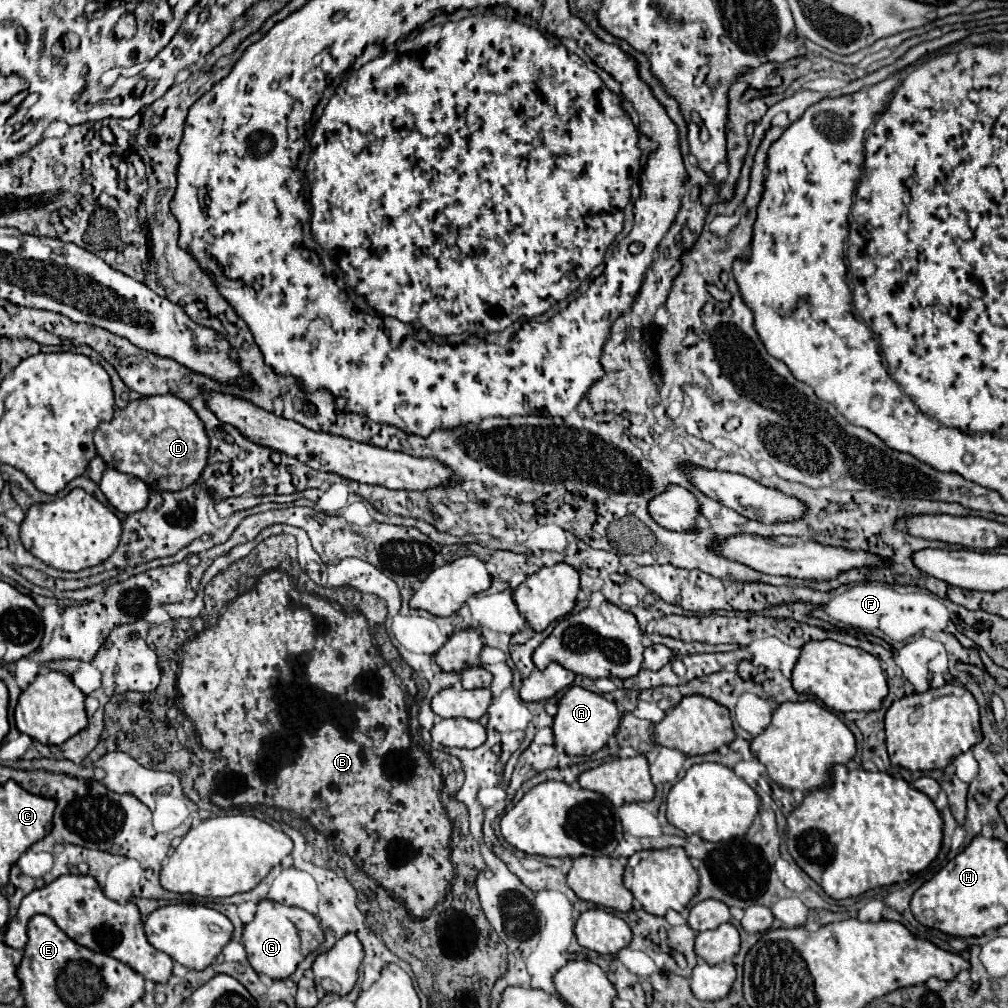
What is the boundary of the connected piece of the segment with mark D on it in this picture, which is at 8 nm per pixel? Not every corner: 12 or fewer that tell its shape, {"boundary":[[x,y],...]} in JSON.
{"boundary":[[166,393],[98,425],[108,467],[152,491],[198,481],[210,443]]}

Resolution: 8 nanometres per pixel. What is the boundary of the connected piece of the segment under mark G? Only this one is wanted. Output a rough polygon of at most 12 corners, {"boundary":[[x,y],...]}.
{"boundary":[[264,899],[244,927],[248,963],[288,979],[324,943],[316,915]]}

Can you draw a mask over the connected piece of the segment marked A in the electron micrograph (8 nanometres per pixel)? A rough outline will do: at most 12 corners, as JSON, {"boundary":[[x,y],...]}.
{"boundary":[[570,687],[558,701],[554,745],[600,751],[620,725],[604,695]]}

